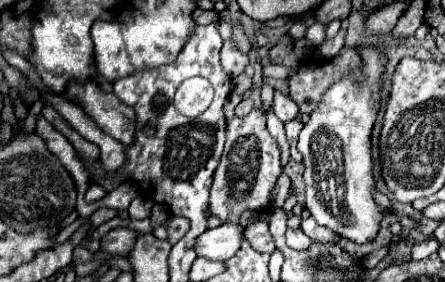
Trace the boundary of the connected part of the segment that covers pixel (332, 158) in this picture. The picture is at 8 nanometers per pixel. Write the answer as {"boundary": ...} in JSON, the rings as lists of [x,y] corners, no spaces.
{"boundary":[[[364,48],[362,72],[352,72],[346,80],[332,84],[316,112],[312,112],[310,120],[304,124],[298,140],[298,150],[306,166],[306,208],[318,224],[358,244],[376,236],[380,220],[386,214],[372,198],[374,176],[370,154],[370,132],[378,112],[384,62],[384,56]]]}

